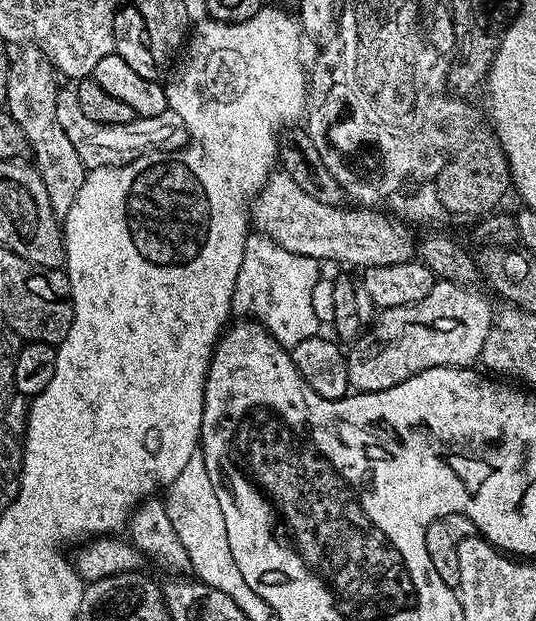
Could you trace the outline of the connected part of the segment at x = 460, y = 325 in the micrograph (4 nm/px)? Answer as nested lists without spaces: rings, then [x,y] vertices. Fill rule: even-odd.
[[[435,280],[432,291],[428,291],[420,303],[381,310],[369,328],[353,342],[354,350],[349,350],[346,358],[351,390],[375,393],[396,387],[396,383],[404,383],[404,379],[412,379],[412,375],[420,375],[420,371],[428,371],[432,367],[460,369],[473,366],[481,358],[484,339],[488,339],[488,331],[494,326],[496,316],[495,310],[490,310],[489,299],[476,290],[454,281]]]

